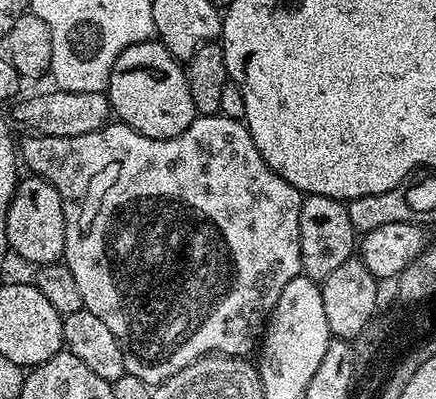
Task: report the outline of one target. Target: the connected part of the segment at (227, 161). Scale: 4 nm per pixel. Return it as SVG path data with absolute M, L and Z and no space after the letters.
M221 114L212 116L195 115L194 120L188 126L188 130L184 130L184 134L180 134L171 140L153 140L144 134L140 134L136 130L132 130L121 122L107 123L106 127L98 128L94 132L88 134L80 134L79 136L39 136L37 134L27 135L27 140L22 144L22 156L20 152L20 160L30 167L29 171L33 175L38 176L42 180L48 181L51 186L60 194L62 205L64 206L64 263L68 266L68 270L72 270L72 274L76 277L76 283L80 285L80 298L82 299L82 307L87 308L92 314L96 314L96 318L100 318L108 325L108 330L112 330L112 334L116 334L116 338L122 347L124 354L124 362L126 363L127 373L136 378L147 382L158 382L163 379L164 371L158 364L165 362L169 356L175 356L179 365L190 364L200 356L208 356L211 354L221 354L223 356L241 356L249 357L250 351L255 351L256 345L259 343L260 337L263 335L267 320L273 312L276 302L280 298L280 294L284 290L284 286L288 286L288 282L300 275L302 271L301 264L301 244L300 244L300 212L303 199L303 193L297 188L291 186L287 180L280 178L280 174L276 174L268 166L268 162L264 162L264 158L260 154L260 150L256 150L256 142L252 142L252 134L247 130L245 123L241 120L233 120Z

